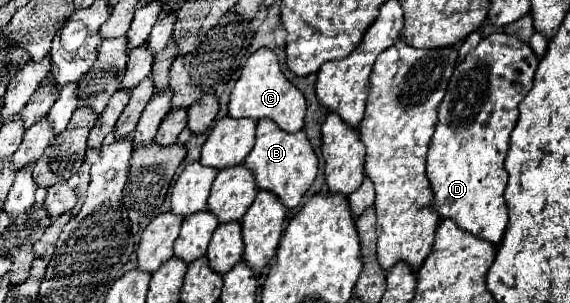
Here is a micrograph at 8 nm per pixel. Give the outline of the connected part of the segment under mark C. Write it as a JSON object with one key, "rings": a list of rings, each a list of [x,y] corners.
{"rings":[[[258,49],[242,69],[240,79],[236,81],[236,87],[232,89],[230,95],[230,115],[234,119],[240,117],[250,117],[250,119],[270,119],[274,121],[282,131],[286,133],[296,133],[302,129],[304,123],[304,113],[306,113],[306,103],[304,95],[284,77],[278,57],[270,49]]]}

